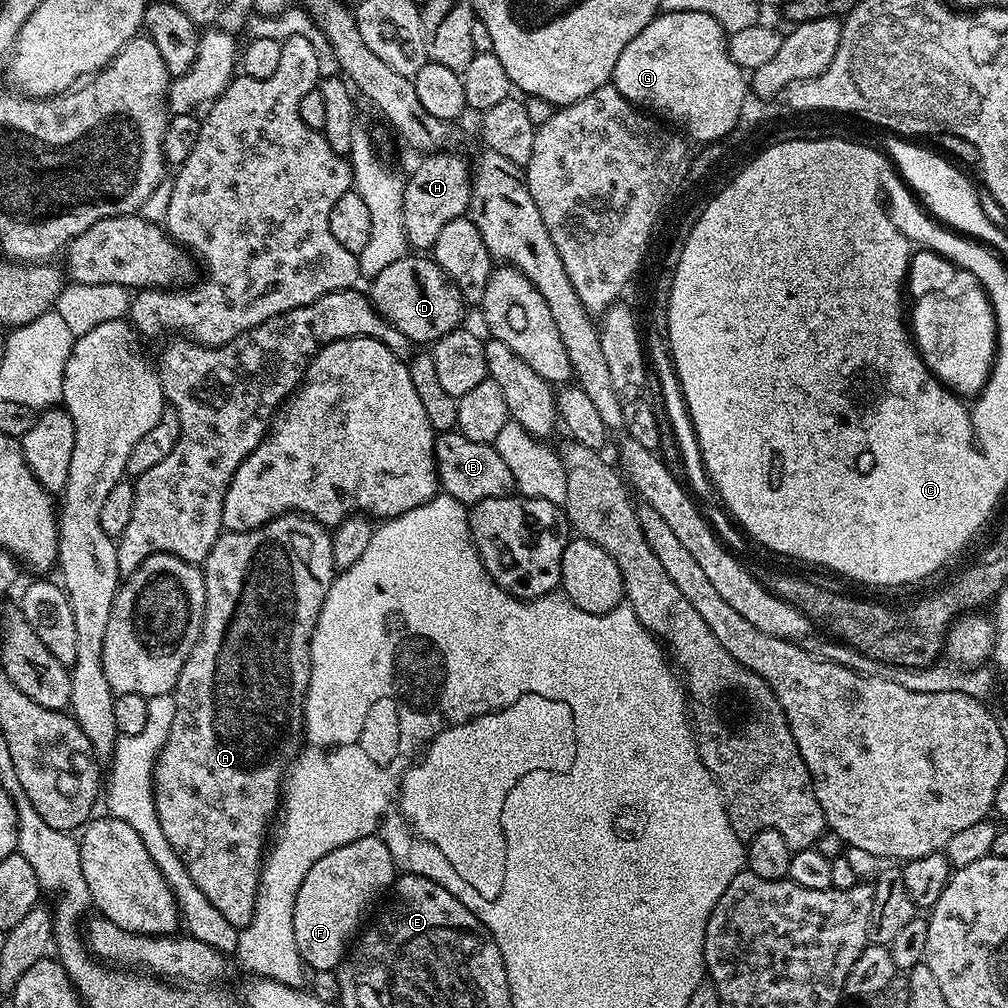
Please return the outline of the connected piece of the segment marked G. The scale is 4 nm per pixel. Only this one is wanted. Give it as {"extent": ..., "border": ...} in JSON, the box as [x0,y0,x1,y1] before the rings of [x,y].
{"extent":[610,10,750,142],"border":[[[698,10],[657,14],[646,30],[622,50],[610,83],[631,104],[661,112],[656,114],[669,116],[673,125],[681,124],[696,142],[723,140],[737,127],[744,112],[744,99],[750,96],[745,69],[730,58],[723,26],[710,14]]]}

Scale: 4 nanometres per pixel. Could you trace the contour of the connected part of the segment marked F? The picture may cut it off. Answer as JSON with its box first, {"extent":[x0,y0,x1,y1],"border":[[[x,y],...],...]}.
{"extent":[294,835,398,972],"border":[[[377,835],[358,838],[346,846],[338,846],[338,850],[330,850],[326,858],[318,858],[318,862],[310,866],[310,871],[306,873],[306,878],[302,878],[302,886],[298,886],[294,898],[294,942],[298,946],[298,954],[312,972],[340,967],[350,945],[365,927],[364,919],[367,918],[368,911],[380,899],[385,899],[386,893],[395,884],[397,875],[398,869],[390,850]]]}

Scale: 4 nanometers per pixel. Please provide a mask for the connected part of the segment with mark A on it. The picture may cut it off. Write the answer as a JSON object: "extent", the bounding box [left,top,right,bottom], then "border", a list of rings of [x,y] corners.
{"extent":[155,514,338,929],"border":[[[299,514],[279,516],[249,532],[225,530],[221,532],[218,542],[214,542],[210,554],[204,559],[202,571],[206,582],[204,625],[200,631],[200,640],[186,658],[186,666],[182,666],[182,674],[174,689],[177,713],[174,715],[174,724],[170,728],[169,737],[166,738],[155,763],[156,810],[163,833],[166,834],[170,846],[177,852],[178,858],[185,864],[194,884],[214,904],[214,908],[230,922],[230,926],[241,929],[252,921],[256,906],[256,891],[260,885],[260,870],[266,855],[266,841],[270,836],[270,825],[277,819],[278,809],[282,804],[282,789],[290,765],[300,755],[304,742],[304,699],[310,682],[312,631],[316,629],[318,614],[326,602],[326,594],[338,575],[332,553],[332,532],[318,521],[311,520],[309,516]]]}

